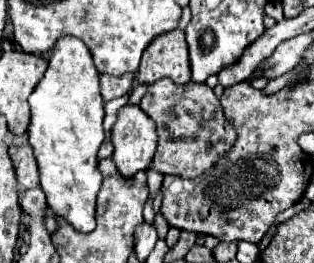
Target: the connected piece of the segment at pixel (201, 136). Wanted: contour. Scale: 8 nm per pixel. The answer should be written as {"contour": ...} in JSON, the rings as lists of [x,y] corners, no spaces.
{"contour":[[[159,79],[149,85],[139,103],[157,123],[159,147],[149,169],[163,175],[177,175],[197,179],[211,169],[223,155],[227,155],[237,139],[235,125],[225,117],[219,97],[207,83],[177,85],[171,79]]]}

